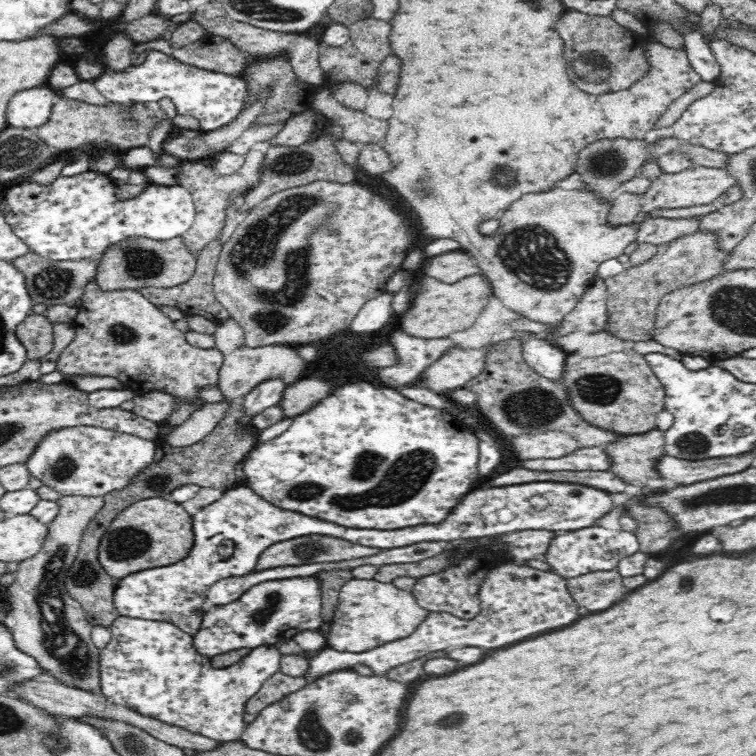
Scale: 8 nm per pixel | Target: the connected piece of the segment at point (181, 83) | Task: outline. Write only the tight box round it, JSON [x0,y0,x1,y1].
[93,50,248,132]

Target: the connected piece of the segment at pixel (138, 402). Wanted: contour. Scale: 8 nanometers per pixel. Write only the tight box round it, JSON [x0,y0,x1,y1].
[131,390,178,425]

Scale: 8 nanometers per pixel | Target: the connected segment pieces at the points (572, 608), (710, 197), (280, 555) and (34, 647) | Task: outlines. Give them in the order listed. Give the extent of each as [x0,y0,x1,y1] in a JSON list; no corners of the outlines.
[[305,564,586,682],[607,165,738,224],[253,534,381,573],[6,496,104,690]]

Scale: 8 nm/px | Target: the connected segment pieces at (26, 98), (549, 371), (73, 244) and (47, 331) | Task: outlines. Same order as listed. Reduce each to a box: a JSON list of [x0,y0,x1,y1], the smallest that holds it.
[[7,85,60,129],[520,332,568,382],[2,171,196,261],[16,314,54,360]]

